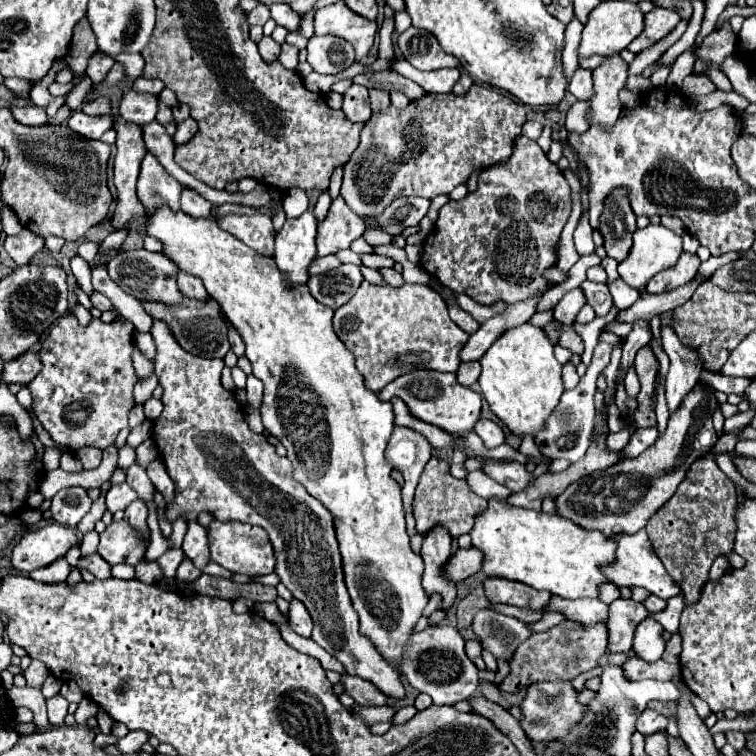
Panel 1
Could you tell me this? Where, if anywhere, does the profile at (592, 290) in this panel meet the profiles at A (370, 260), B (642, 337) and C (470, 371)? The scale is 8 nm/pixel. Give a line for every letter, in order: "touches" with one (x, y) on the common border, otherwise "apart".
A: apart
B: apart
C: apart

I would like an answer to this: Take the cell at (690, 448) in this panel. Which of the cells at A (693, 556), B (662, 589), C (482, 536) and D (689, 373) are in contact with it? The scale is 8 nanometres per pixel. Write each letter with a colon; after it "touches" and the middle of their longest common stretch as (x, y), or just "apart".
A: touches (676, 488)
B: touches (627, 532)
C: touches (583, 526)
D: touches (684, 398)

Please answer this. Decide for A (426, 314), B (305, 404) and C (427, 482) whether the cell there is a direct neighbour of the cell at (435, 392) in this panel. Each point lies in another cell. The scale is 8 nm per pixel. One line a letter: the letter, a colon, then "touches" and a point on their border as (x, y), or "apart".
A: touches (415, 370)
B: touches (381, 398)
C: apart

